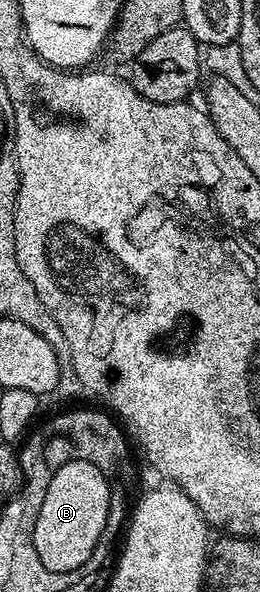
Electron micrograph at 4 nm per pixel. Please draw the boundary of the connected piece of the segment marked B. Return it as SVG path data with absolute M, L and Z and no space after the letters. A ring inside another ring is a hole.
M73 459L54 471L35 521L35 553L55 573L77 569L90 557L107 525L110 480L89 461Z

